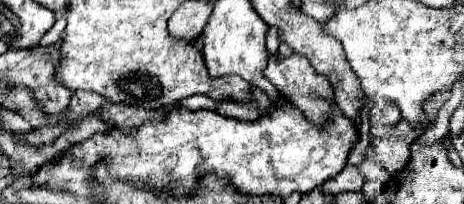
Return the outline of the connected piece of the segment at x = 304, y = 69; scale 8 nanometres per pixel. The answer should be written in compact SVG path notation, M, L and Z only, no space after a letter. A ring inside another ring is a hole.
M270 54L268 56L268 68L264 70L264 76L292 102L296 104L310 122L314 124L322 124L324 120L328 120L330 116L330 100L334 98L334 90L332 90L332 84L328 82L326 76L318 74L310 60L306 56L300 56L300 54L290 54L286 58L280 58L280 54ZM320 98L320 100L316 100Z

